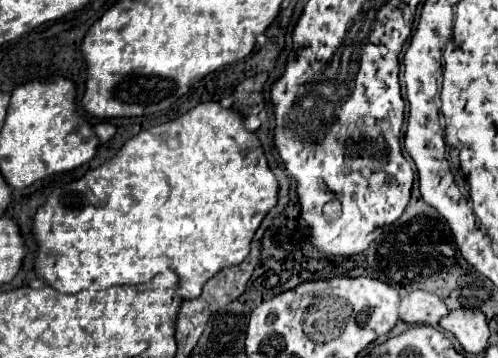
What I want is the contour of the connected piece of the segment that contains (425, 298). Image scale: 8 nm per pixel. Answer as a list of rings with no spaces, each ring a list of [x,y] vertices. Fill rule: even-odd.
[[[412,291],[400,299],[398,315],[408,325],[438,327],[438,321],[448,313],[448,307],[436,293]]]

